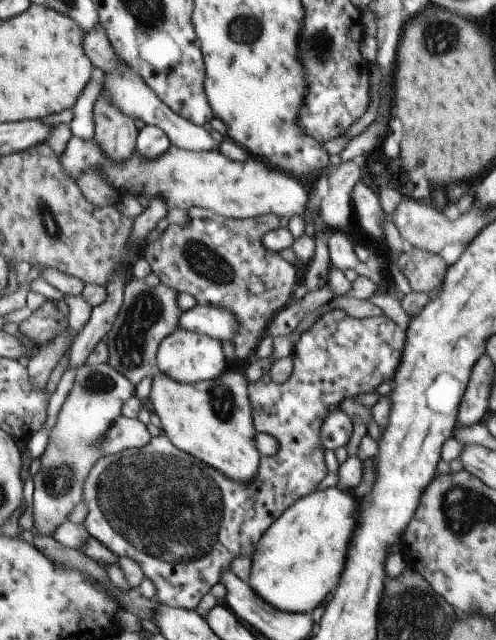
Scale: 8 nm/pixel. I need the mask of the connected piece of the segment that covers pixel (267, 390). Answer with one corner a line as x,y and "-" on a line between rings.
343,309
324,313
310,330
300,335
295,344
293,374
286,383
250,383
255,428
279,441
277,453
262,455
259,476
251,484
229,479
206,462
179,450
168,436
161,433
142,449
109,454
95,465
84,488
84,502
89,509
84,525
90,535
115,556
127,556
139,564
144,576
153,583
155,598
160,604
194,610
236,559
254,556
257,545
262,542
271,525
287,509
317,491
323,479
331,478
325,465
326,447
321,437
326,418
345,399
389,387
402,364
407,340
406,331
386,314
353,319

